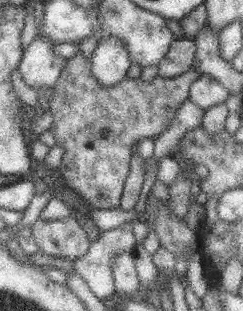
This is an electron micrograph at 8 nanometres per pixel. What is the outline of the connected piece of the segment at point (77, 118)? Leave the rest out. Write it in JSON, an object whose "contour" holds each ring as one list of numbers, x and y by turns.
{"contour":[[82,49,73,58,63,71,57,86,53,100,50,102,50,110,55,115,52,131,58,138,58,144,67,150,59,173,65,178,74,190,82,195,90,206,95,209,114,209,119,206,127,173,129,172,130,158,133,158,133,148,143,138,155,139,171,124,176,117,179,106,189,98,188,92,191,84,201,75,192,65,185,74,173,78,163,79,157,76,152,82,143,82,141,76,125,78,118,85,111,88,99,86,98,78,95,78,91,68,90,56,85,56]]}

